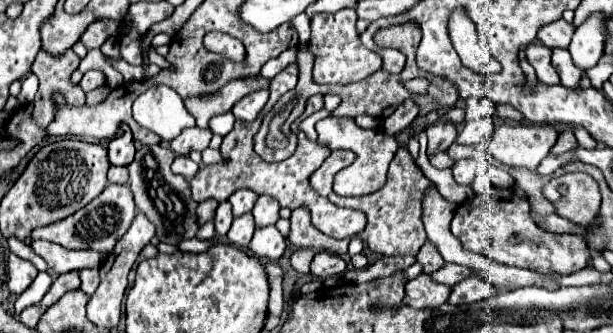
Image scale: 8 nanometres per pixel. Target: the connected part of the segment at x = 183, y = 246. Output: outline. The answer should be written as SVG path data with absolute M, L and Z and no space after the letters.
M185 239L185 241L181 241L177 247L181 249L181 251L191 251L191 253L201 253L201 251L207 251L209 249L209 245L211 245L211 241L201 241L201 239Z

